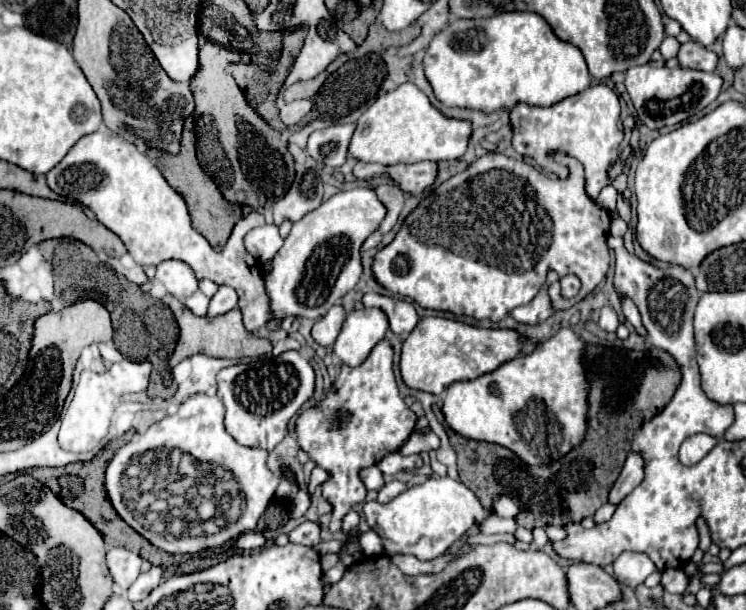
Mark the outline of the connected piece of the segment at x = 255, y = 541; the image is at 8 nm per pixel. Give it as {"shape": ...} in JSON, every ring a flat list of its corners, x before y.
{"shape":[[251,531,251,533,243,533,243,535,237,539,235,547,237,547,237,549,243,549,243,551,251,551,251,549,259,549,259,547,263,547,265,543,267,543,267,539,265,539,263,533,259,533,259,531]]}

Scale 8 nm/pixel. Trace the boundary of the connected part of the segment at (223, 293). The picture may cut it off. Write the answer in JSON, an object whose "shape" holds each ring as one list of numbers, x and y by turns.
{"shape":[[219,287,219,291,211,297,211,307,209,307,209,317,223,315,231,309,237,307,237,291,233,287]]}

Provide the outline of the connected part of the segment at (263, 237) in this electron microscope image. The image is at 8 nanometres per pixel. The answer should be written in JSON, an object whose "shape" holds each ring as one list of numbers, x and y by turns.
{"shape":[[263,225,255,227,253,231,247,233,245,237,245,247,247,251,261,263,271,259,283,245,283,239,279,235,279,229,275,225]]}

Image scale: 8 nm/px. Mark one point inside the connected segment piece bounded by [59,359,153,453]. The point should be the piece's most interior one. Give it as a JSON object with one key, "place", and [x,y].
{"place":[87,420]}

